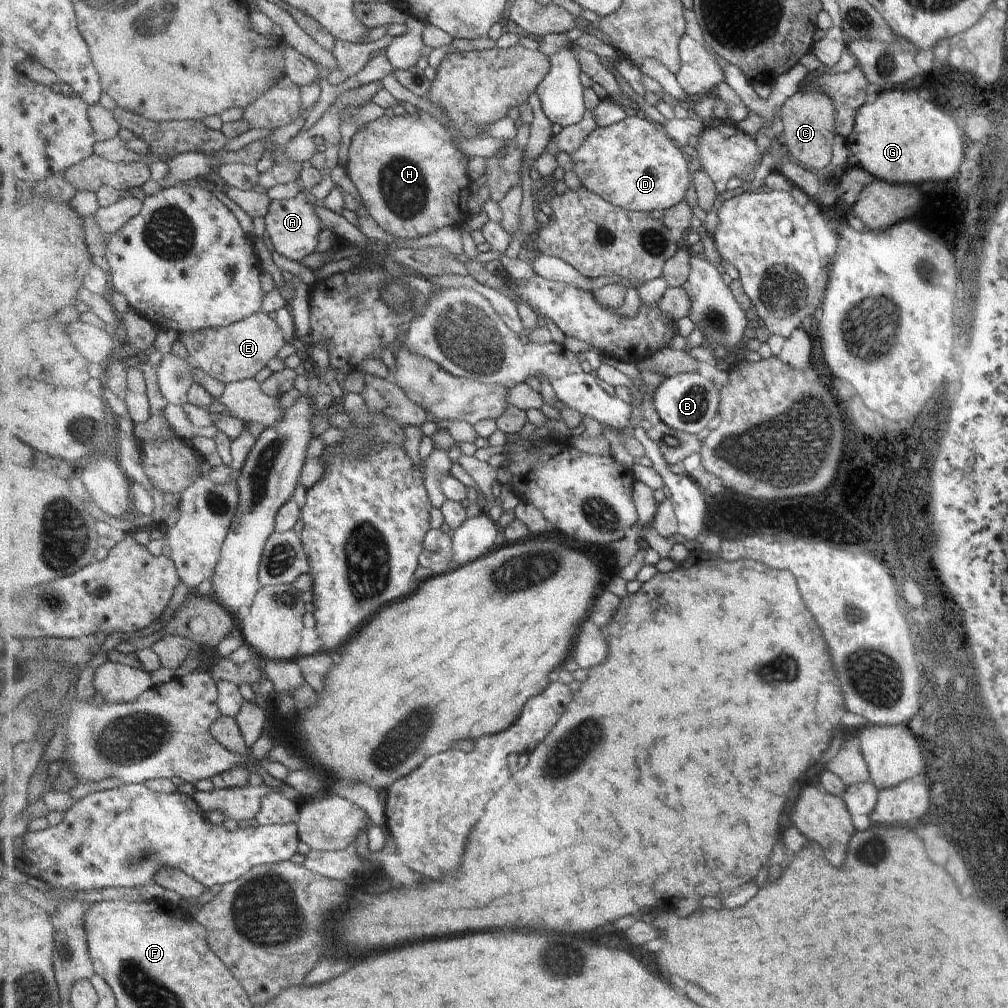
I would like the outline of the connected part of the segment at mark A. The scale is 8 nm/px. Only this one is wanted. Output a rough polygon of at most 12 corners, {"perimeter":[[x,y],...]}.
{"perimeter":[[308,192],[272,201],[265,218],[279,254],[301,262],[323,229]]}

